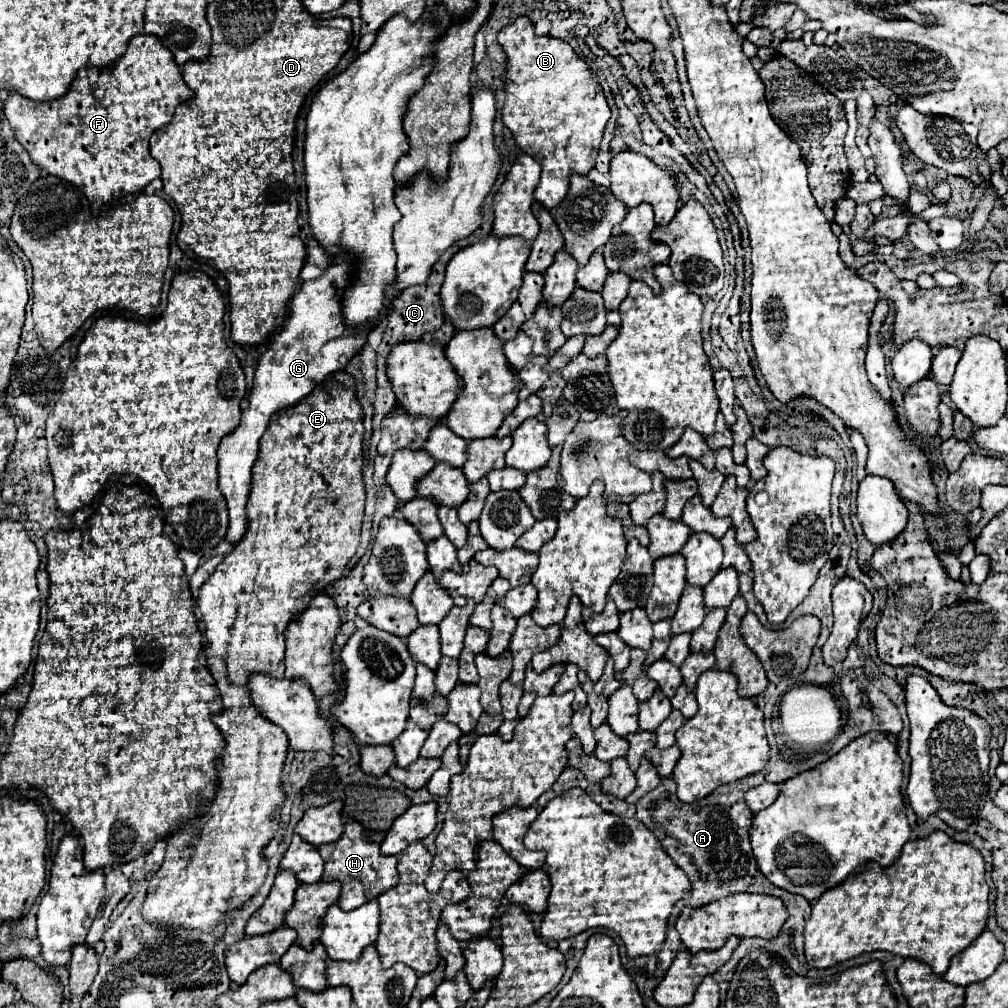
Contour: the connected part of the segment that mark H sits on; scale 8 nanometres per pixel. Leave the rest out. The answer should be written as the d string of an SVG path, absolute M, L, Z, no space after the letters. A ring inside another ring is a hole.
M347 828L347 832L345 832L337 842L319 846L319 854L321 854L323 862L325 862L323 880L339 880L339 882L343 884L341 896L339 896L339 902L337 902L343 910L355 910L355 908L363 906L365 902L377 898L379 894L391 890L391 888L399 882L399 874L397 874L397 856L383 856L381 850L379 850L379 844L381 844L383 836L385 836L383 832L373 832L373 834L371 834L371 832L363 832L363 834L359 834L357 830Z

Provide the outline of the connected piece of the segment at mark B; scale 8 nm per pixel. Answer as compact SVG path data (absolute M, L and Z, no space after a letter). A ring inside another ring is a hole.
M521 16L513 24L505 26L499 32L497 40L507 54L507 70L503 74L505 92L507 92L505 106L501 112L503 124L513 132L517 146L541 164L541 168L543 168L541 182L537 184L533 196L547 210L551 210L565 198L567 188L569 188L569 176L575 172L587 174L595 166L603 128L605 128L607 120L611 118L611 108L607 104L607 98L603 94L603 88L601 88L597 76L591 72L591 68L585 64L585 60L577 58L573 48L559 38L537 36L533 22L529 18Z

